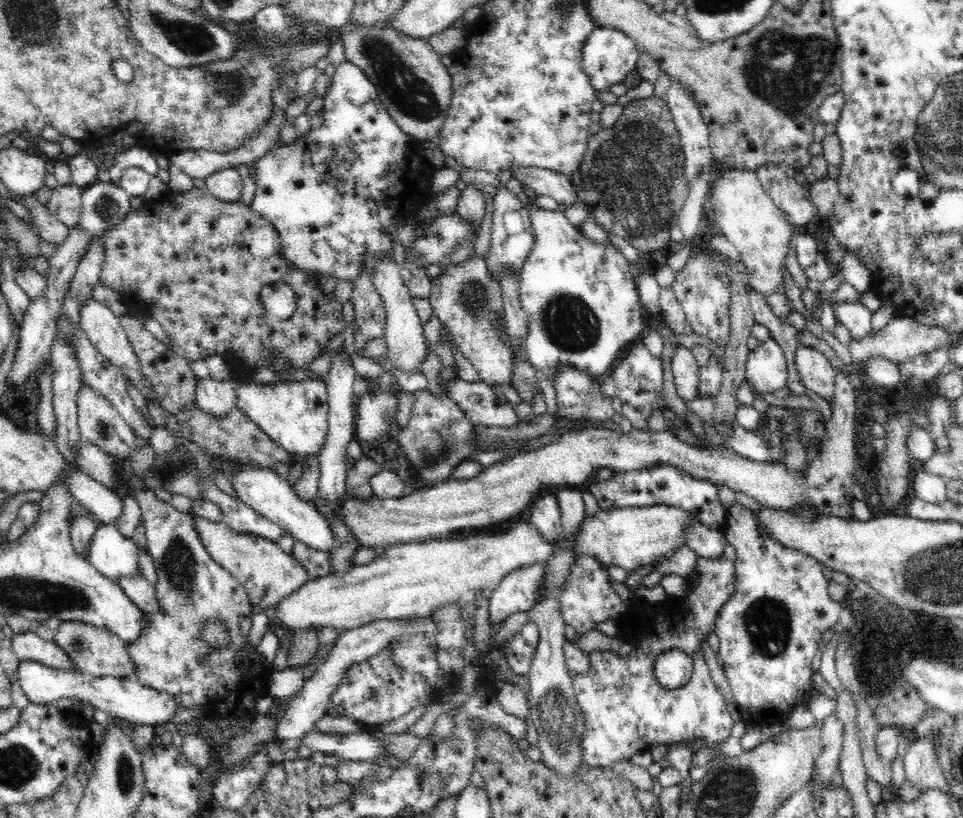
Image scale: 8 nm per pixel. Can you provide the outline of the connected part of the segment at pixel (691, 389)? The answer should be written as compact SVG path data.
M682 346L676 348L676 355L671 361L671 369L678 396L684 401L698 398L700 367L689 348Z

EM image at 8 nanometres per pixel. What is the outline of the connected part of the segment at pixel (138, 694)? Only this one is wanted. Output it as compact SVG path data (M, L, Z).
M20 661L17 679L26 698L36 704L56 704L58 698L70 698L78 702L90 702L95 710L103 710L109 716L133 722L136 725L156 726L166 724L180 707L172 696L160 690L142 686L135 676L114 678L92 676L76 671L54 669L36 661Z

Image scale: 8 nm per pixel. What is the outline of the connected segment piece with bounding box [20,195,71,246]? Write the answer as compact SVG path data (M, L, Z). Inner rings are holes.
M31 195L22 198L22 200L20 200L20 203L21 202L31 213L34 228L40 238L56 246L60 246L60 244L66 240L66 236L68 236L71 228L62 224L62 222L52 216L48 212L48 209L45 208L44 203L38 202L35 197Z

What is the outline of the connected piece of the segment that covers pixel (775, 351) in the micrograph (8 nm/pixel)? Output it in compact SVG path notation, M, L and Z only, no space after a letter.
M774 338L765 345L750 351L746 363L744 382L758 393L774 392L785 387L787 360L781 346Z

